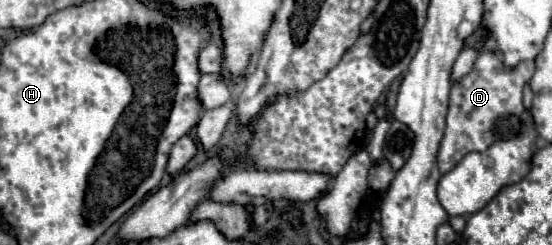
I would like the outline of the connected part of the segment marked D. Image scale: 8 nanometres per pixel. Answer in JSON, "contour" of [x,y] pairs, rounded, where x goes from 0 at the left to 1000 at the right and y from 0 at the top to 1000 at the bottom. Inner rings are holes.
{"contour":[[[871,212],[857,261],[857,286],[846,310],[821,335],[810,457],[810,522],[792,629],[799,710],[821,694],[824,669],[835,661],[835,645],[846,637],[850,620],[882,612],[897,571],[904,482],[937,473],[951,449],[944,376],[951,335],[958,335],[966,310],[962,278],[969,294],[969,261],[962,245],[951,245],[933,278],[918,286],[908,212]]]}

